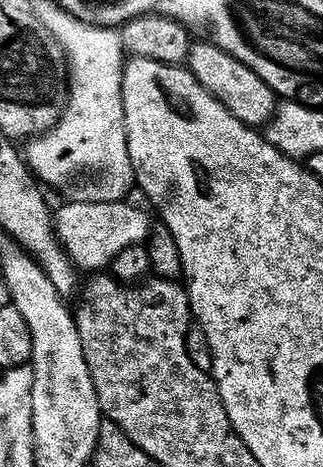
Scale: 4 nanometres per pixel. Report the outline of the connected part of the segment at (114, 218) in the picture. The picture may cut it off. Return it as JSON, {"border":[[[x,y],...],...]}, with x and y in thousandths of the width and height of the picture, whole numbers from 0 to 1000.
{"border":[[[226,428],[211,435],[189,448],[173,448],[170,486],[192,531],[254,585],[300,587],[334,576],[356,561],[356,552],[368,552],[368,544],[381,544],[387,535],[412,527],[449,522],[461,499],[480,486],[477,473],[461,473],[464,456],[421,445],[412,433],[310,437],[266,428]]]}

